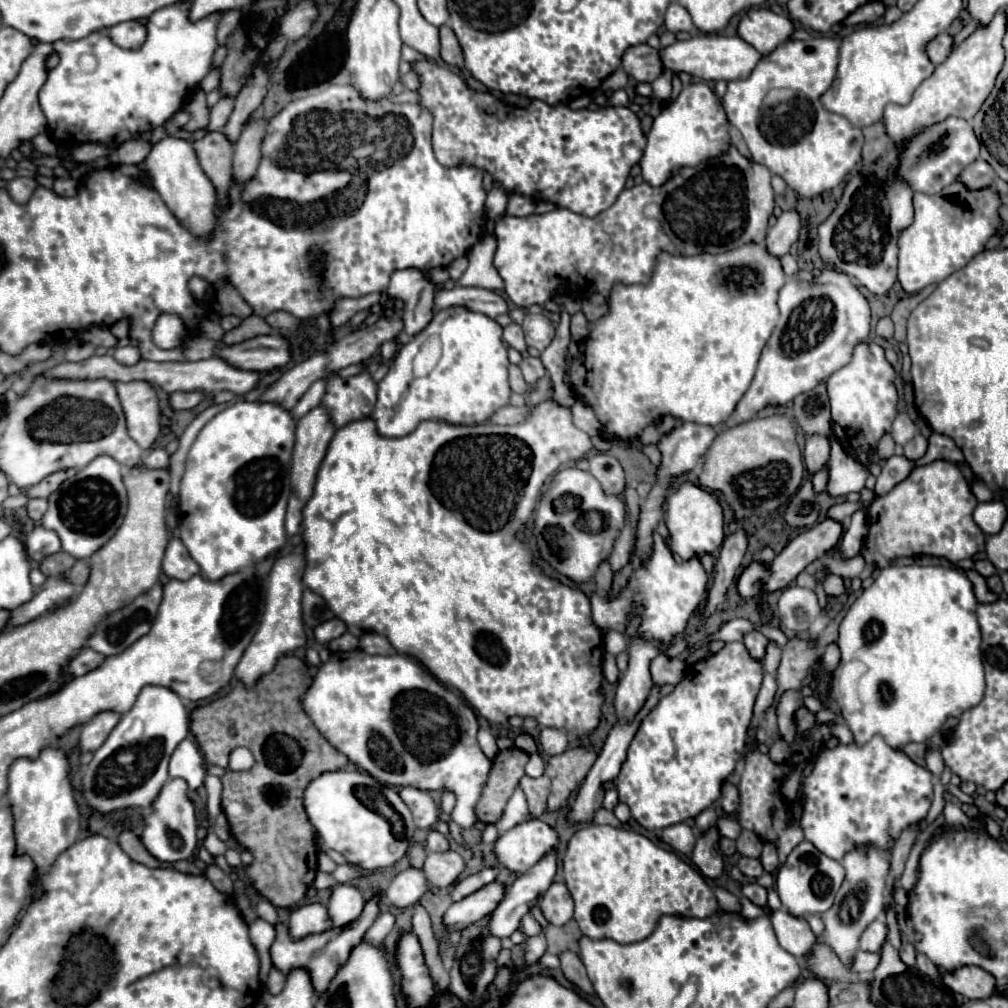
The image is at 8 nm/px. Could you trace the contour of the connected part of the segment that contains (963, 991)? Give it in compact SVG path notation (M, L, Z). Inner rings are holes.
M960 967L944 973L942 981L966 999L986 999L996 993L996 979L980 967Z

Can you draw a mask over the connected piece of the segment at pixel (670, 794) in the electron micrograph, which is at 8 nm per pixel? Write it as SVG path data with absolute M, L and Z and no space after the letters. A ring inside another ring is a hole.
M742 641L726 643L716 655L706 657L686 669L684 679L674 691L642 719L616 779L620 801L632 811L632 817L646 829L664 829L696 817L722 795L722 783L734 773L740 755L746 749L746 731L752 719L754 699L762 685L762 663L756 661Z

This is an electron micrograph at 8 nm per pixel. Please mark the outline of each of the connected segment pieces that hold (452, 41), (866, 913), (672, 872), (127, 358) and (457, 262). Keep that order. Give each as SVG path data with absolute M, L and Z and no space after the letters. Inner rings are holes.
M442 26L439 28L439 37L442 61L448 65L454 65L454 67L462 67L464 65L464 53L462 53L462 47L460 47L454 31L450 27Z
M858 847L844 857L842 865L846 869L846 879L844 879L840 891L836 893L834 905L822 915L822 921L826 927L826 943L840 957L844 967L850 971L854 957L858 953L858 943L860 943L862 931L884 909L884 891L886 891L888 867L890 867L890 851Z
M590 823L578 829L568 841L562 865L576 905L574 919L590 939L634 943L646 939L662 915L706 919L720 909L712 889L692 865L656 847L648 837L620 827Z
M126 345L126 347L116 347L114 349L114 359L122 365L136 365L142 359L142 353L136 345Z
M463 255L462 257L458 257L455 259L449 266L448 270L450 273L450 278L453 281L457 281L465 272L468 267L468 259L467 256Z

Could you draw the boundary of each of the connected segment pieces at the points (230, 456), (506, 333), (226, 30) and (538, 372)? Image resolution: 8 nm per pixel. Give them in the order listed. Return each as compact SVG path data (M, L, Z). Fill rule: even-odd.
M238 401L212 417L192 443L186 459L186 471L180 481L178 525L180 539L202 573L218 581L228 573L250 567L286 543L284 515L290 495L290 457L294 447L296 421L280 405Z
M510 323L510 325L506 325L506 327L504 327L504 331L502 331L502 337L504 337L504 341L506 341L510 347L518 349L520 353L524 353L524 351L526 351L524 333L522 333L520 325L516 325L516 323Z
M230 11L230 13L222 13L220 21L218 21L218 31L216 31L216 41L218 45L222 45L226 41L226 37L234 31L234 25L238 25L238 13L240 11Z
M530 355L524 357L518 367L520 367L520 371L522 371L528 385L534 385L540 377L546 375L546 369L544 369L544 365L542 365L542 361L538 357L530 357Z

